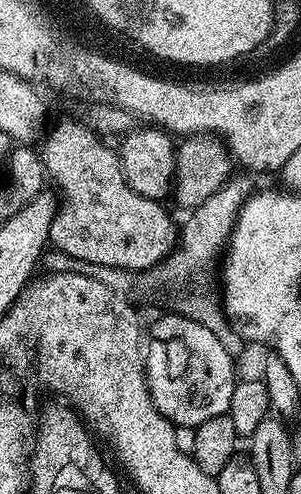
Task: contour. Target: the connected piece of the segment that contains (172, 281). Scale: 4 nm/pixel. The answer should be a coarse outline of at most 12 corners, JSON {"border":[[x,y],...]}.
{"border":[[235,175],[185,217],[166,261],[132,271],[50,250],[49,273],[123,296],[212,273],[256,185]]}

